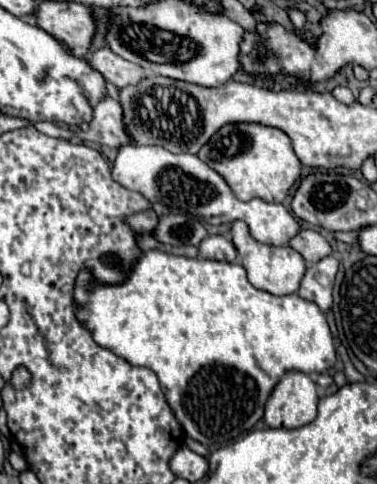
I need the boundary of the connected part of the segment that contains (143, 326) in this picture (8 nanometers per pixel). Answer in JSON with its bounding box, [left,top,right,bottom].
[74,250,336,446]

